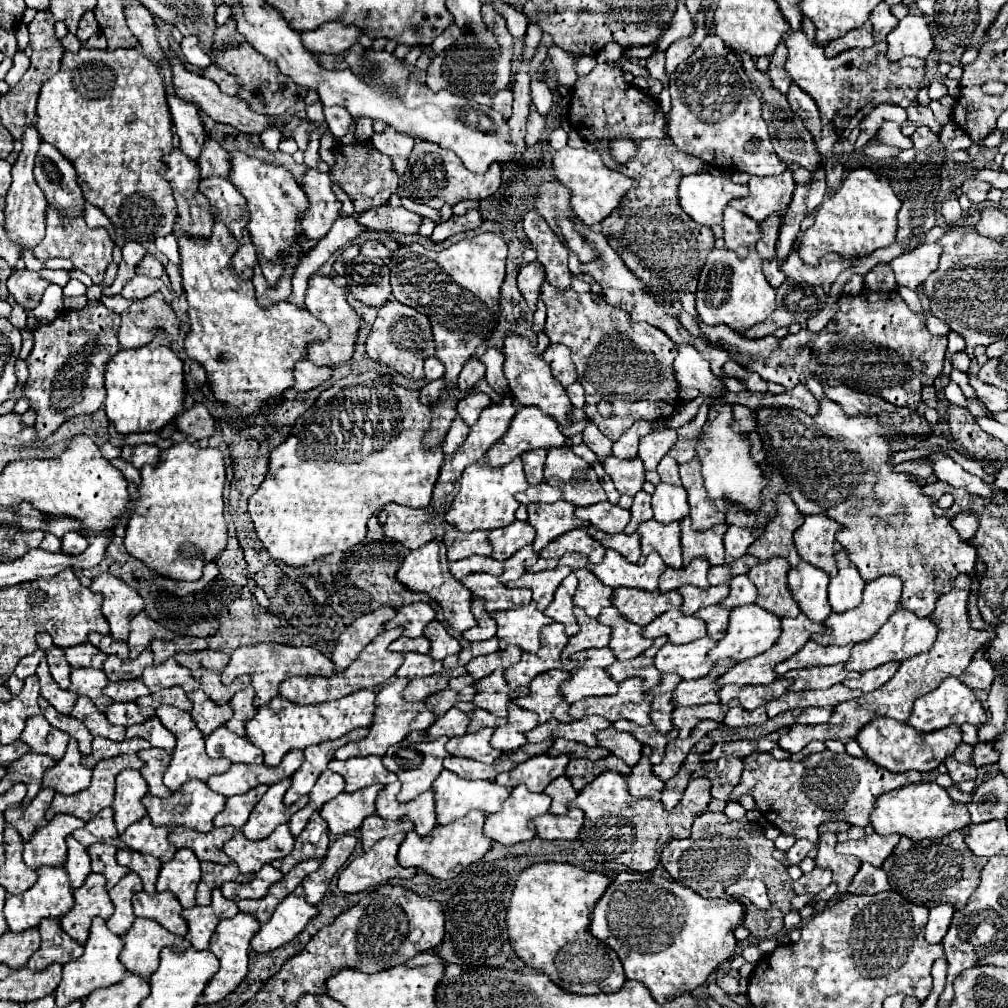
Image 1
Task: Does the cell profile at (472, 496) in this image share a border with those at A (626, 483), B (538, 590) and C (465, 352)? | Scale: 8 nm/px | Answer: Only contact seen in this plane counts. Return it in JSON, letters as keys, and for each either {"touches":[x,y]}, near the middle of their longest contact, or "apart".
{"A":"apart","B":"apart","C":"apart"}

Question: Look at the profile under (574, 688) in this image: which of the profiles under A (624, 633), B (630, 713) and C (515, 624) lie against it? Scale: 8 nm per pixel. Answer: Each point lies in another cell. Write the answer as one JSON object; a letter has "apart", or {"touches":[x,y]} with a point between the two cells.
{"A":{"touches":[613,652]},"B":{"touches":[597,696]},"C":"apart"}

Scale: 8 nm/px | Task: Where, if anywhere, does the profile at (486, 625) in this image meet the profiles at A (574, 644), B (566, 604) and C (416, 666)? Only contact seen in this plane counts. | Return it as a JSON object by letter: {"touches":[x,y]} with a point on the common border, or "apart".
{"A":"apart","B":"apart","C":"apart"}

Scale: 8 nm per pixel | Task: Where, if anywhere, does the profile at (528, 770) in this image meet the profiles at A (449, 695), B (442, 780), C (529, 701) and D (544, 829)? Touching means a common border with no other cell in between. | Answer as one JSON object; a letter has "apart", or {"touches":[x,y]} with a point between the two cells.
{"A":"apart","B":{"touches":[503,785]},"C":"apart","D":"apart"}

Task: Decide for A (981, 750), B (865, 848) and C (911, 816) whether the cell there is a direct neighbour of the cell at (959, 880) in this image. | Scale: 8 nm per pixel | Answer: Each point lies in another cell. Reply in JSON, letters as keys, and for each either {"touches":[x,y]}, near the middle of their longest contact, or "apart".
{"A":"apart","B":{"touches":[891,853]},"C":{"touches":[932,838]}}

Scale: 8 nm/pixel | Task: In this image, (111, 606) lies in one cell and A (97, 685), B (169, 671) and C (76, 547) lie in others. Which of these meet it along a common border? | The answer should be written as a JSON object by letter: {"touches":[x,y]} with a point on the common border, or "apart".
{"A":"apart","B":"apart","C":"apart"}

